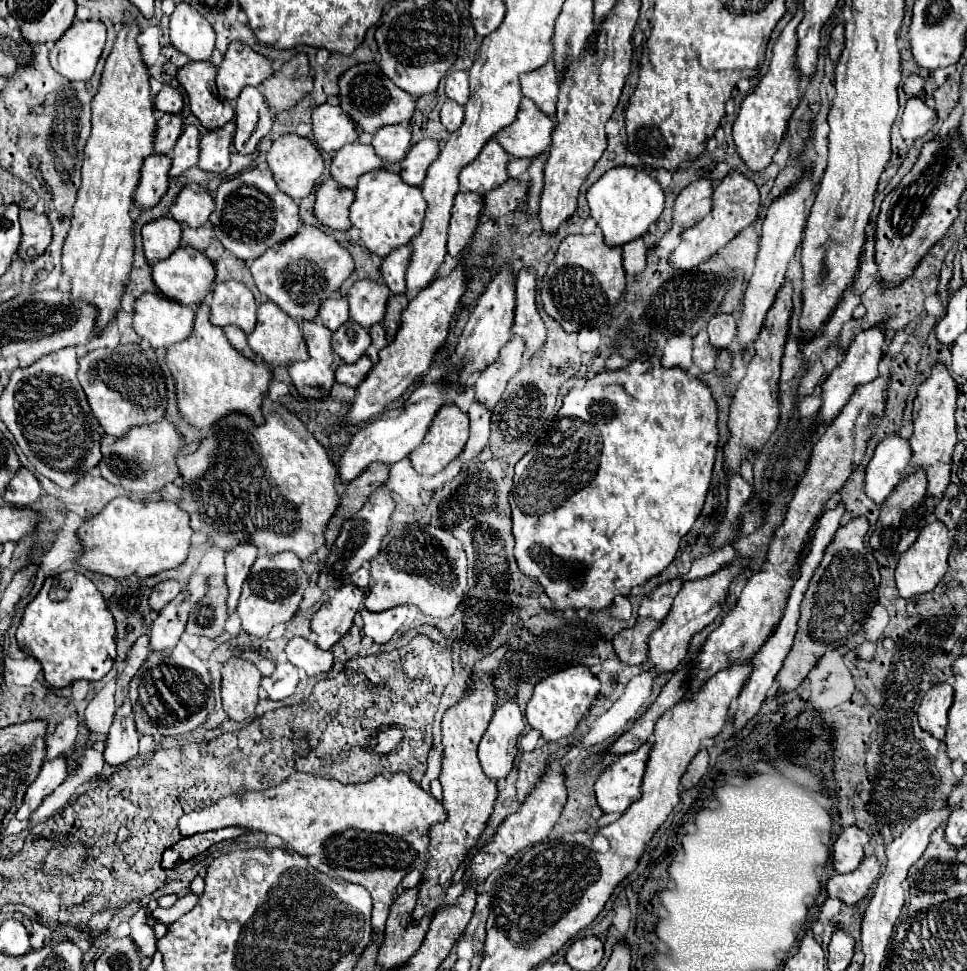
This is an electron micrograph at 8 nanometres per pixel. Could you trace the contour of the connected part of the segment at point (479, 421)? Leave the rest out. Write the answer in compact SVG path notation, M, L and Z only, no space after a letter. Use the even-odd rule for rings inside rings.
M474 401L470 405L470 411L468 411L468 417L470 417L470 439L468 439L468 443L466 443L466 447L464 447L462 455L460 455L462 461L474 459L478 455L478 451L482 451L484 445L488 443L488 437L490 437L490 415L492 415L492 411L486 405L482 405L478 401Z

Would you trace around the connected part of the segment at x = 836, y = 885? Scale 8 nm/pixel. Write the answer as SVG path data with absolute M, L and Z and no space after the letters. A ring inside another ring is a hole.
M866 855L858 869L844 873L844 875L832 875L826 883L828 895L840 899L846 905L856 905L870 889L870 885L880 875L880 863L874 855Z

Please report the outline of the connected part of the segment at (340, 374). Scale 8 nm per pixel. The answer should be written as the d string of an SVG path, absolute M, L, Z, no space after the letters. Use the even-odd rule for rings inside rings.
M362 355L352 365L348 365L348 363L340 365L336 371L336 381L342 385L348 385L348 387L358 387L370 369L372 369L372 361L366 355Z

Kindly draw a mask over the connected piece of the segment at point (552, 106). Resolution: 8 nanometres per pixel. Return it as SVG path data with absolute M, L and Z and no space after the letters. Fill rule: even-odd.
M550 59L544 67L532 73L524 73L520 77L522 95L530 97L550 117L556 113L556 101L558 101L558 79L554 67L556 65Z

